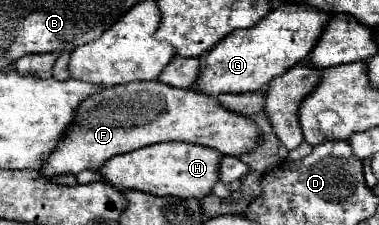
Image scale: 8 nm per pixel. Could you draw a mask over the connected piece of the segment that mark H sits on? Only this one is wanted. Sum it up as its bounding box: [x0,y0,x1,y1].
[100,143,222,199]

